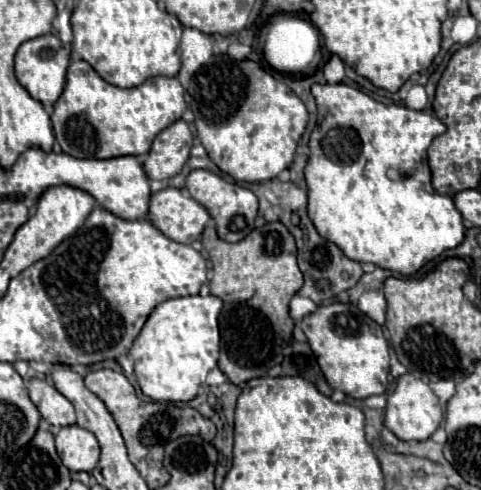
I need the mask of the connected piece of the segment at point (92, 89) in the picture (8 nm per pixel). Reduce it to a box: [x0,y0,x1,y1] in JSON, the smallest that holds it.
[51,61,187,159]

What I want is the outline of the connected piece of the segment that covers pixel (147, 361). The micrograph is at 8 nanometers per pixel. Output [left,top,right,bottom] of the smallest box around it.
[129,295,223,403]

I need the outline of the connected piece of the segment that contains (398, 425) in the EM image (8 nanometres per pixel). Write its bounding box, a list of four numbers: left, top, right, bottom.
[385,373,455,441]

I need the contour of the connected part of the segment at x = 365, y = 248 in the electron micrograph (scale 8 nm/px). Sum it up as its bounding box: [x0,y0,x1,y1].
[305,83,465,275]

